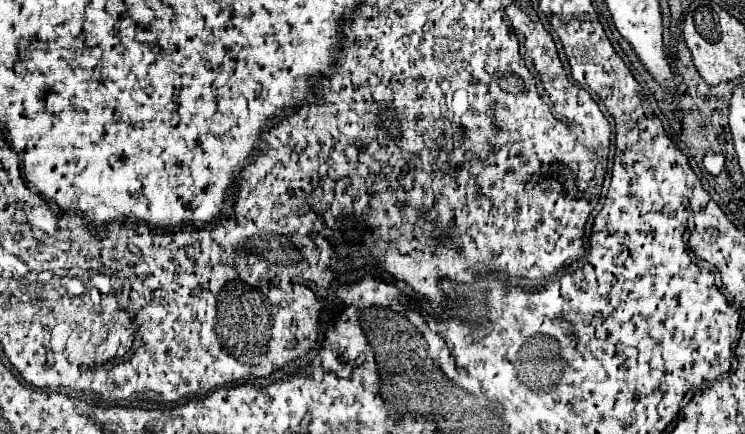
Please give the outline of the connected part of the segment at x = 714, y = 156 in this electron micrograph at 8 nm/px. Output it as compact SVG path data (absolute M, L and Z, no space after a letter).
M707 153L703 157L703 167L713 177L717 177L723 171L723 163L725 163L725 157L721 153Z

